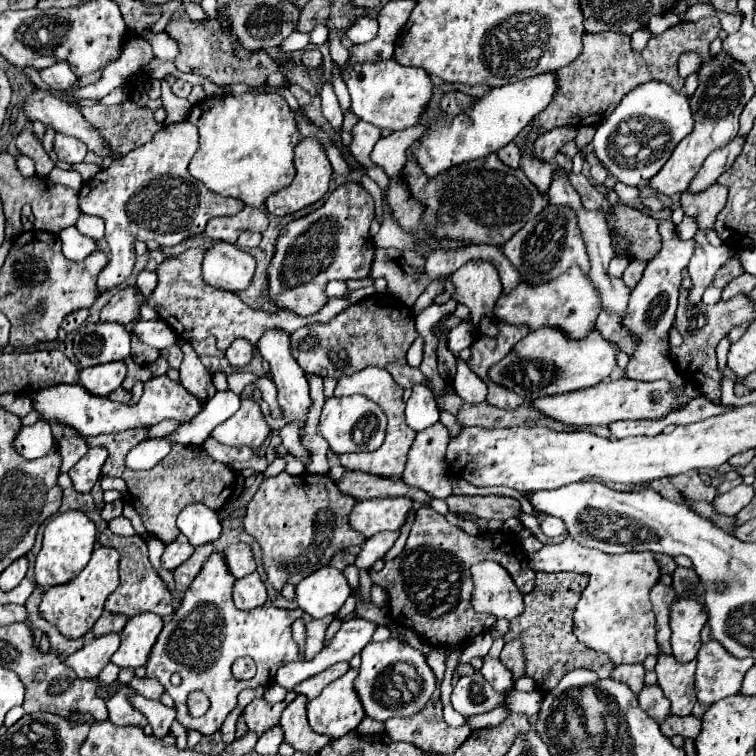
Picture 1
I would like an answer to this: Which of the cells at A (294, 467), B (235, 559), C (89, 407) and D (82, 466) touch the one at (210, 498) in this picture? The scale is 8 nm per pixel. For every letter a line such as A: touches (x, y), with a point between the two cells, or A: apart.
A: apart
B: apart
C: touches (116, 433)
D: touches (106, 458)

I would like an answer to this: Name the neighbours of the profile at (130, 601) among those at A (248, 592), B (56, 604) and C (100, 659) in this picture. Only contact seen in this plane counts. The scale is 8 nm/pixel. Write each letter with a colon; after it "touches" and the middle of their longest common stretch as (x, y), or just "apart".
A: apart
B: touches (118, 571)
C: apart

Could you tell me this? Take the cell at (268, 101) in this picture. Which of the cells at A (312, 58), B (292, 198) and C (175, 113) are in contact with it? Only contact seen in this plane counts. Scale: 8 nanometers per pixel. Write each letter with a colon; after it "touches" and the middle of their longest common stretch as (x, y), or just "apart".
A: apart
B: touches (292, 178)
C: touches (189, 111)

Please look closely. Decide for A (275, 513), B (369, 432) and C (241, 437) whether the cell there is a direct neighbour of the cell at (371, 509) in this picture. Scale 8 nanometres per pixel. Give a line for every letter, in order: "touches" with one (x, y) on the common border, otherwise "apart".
A: touches (351, 523)
B: apart
C: apart

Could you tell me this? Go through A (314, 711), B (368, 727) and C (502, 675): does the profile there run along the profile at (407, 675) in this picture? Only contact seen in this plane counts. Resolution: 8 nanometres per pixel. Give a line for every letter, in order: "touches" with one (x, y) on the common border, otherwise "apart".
A: touches (358, 694)
B: touches (374, 719)
C: apart

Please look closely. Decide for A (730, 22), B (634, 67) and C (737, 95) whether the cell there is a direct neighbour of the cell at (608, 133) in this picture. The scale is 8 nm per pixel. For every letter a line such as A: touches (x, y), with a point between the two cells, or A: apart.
A: apart
B: touches (636, 87)
C: touches (678, 142)

